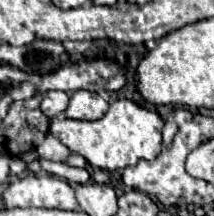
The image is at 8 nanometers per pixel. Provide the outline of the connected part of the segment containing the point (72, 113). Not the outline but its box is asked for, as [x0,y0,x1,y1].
[65,90,109,120]

